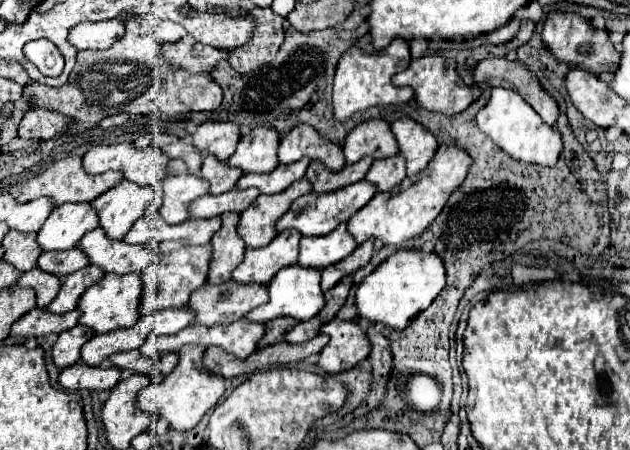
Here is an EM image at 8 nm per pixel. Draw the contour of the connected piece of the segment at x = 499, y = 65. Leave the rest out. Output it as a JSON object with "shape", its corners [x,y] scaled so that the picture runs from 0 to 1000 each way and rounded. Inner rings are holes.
{"shape":[[[773,129],[763,133],[751,160],[751,178],[757,187],[773,187],[779,196],[811,196],[814,204],[827,209],[833,227],[862,262],[865,276],[878,280],[887,258],[884,227],[856,191],[852,173],[824,138],[811,138],[805,129]]]}

